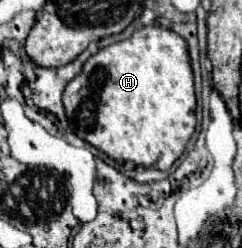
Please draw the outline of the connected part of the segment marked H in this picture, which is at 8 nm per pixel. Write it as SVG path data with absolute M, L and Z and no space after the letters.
M153 25L135 31L125 41L99 49L87 59L81 73L67 83L63 107L71 131L107 157L159 171L171 169L195 131L195 91L185 39L169 29Z

